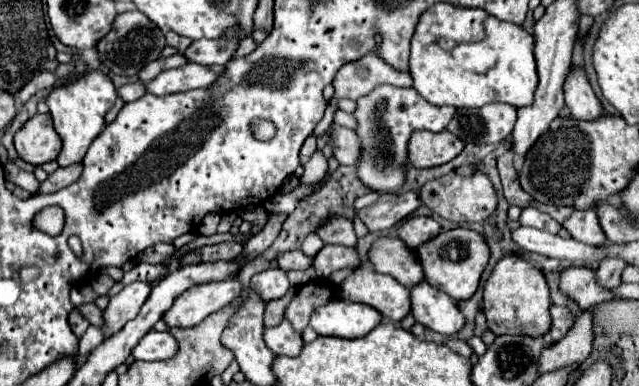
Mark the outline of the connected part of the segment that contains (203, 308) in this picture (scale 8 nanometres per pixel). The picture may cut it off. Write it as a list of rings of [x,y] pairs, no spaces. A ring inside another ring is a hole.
[[[227,276],[225,280],[197,284],[195,288],[185,290],[175,298],[173,306],[163,314],[163,320],[169,328],[173,326],[193,326],[203,322],[209,314],[221,310],[241,296],[241,280],[239,276]]]

